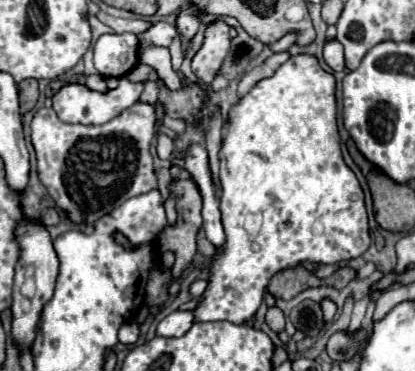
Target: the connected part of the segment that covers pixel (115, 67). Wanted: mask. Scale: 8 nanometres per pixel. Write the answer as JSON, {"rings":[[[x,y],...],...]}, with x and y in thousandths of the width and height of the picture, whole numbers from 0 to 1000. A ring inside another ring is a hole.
{"rings":[[[318,89],[246,94],[227,121],[227,181],[246,208],[299,208],[333,175],[333,105]]]}

